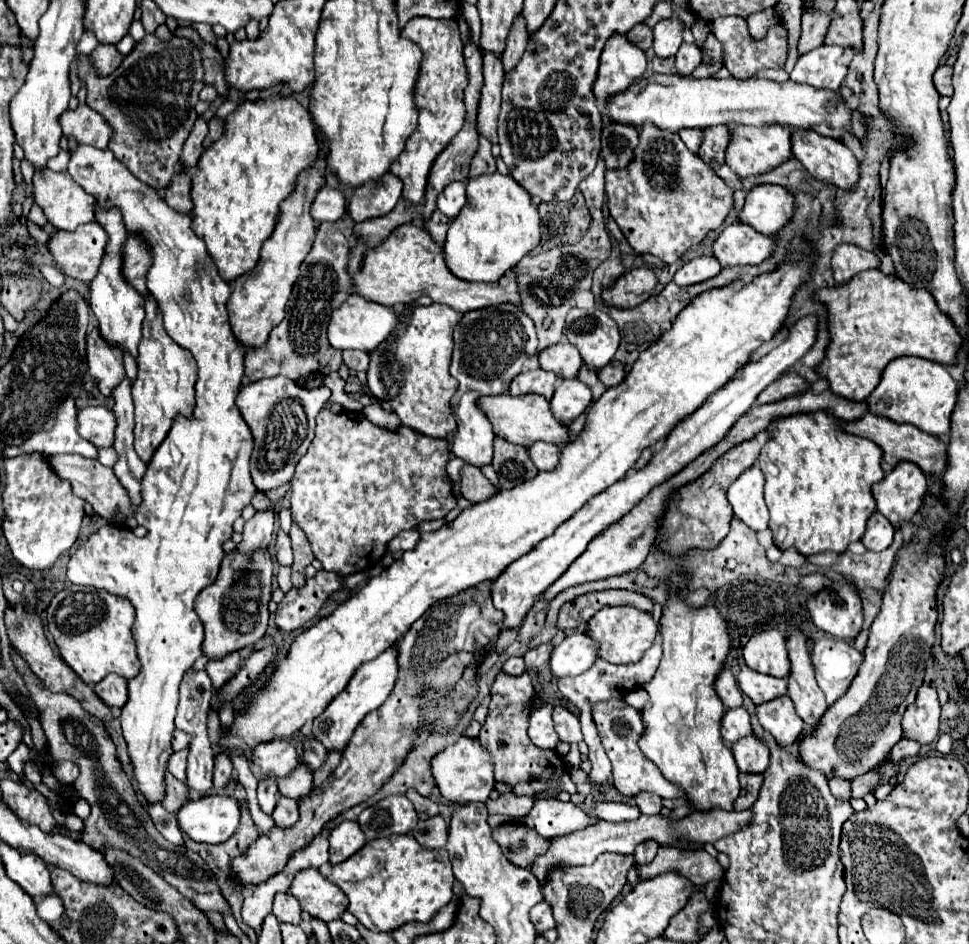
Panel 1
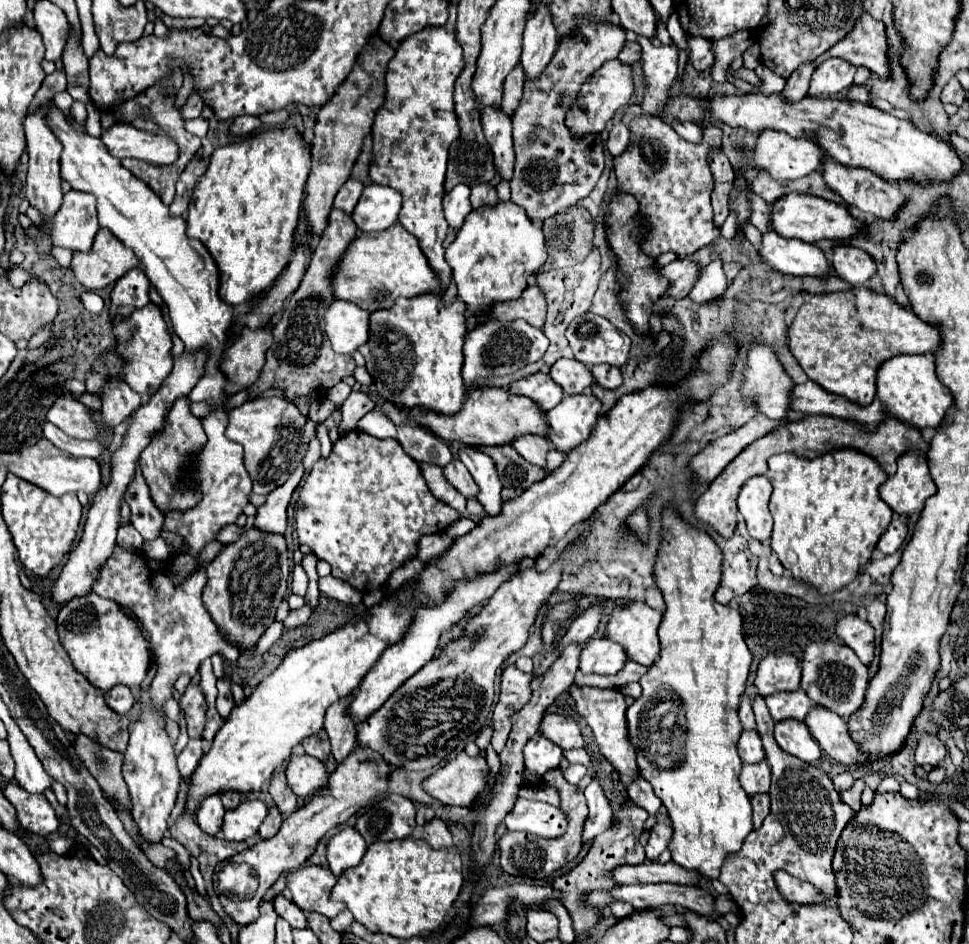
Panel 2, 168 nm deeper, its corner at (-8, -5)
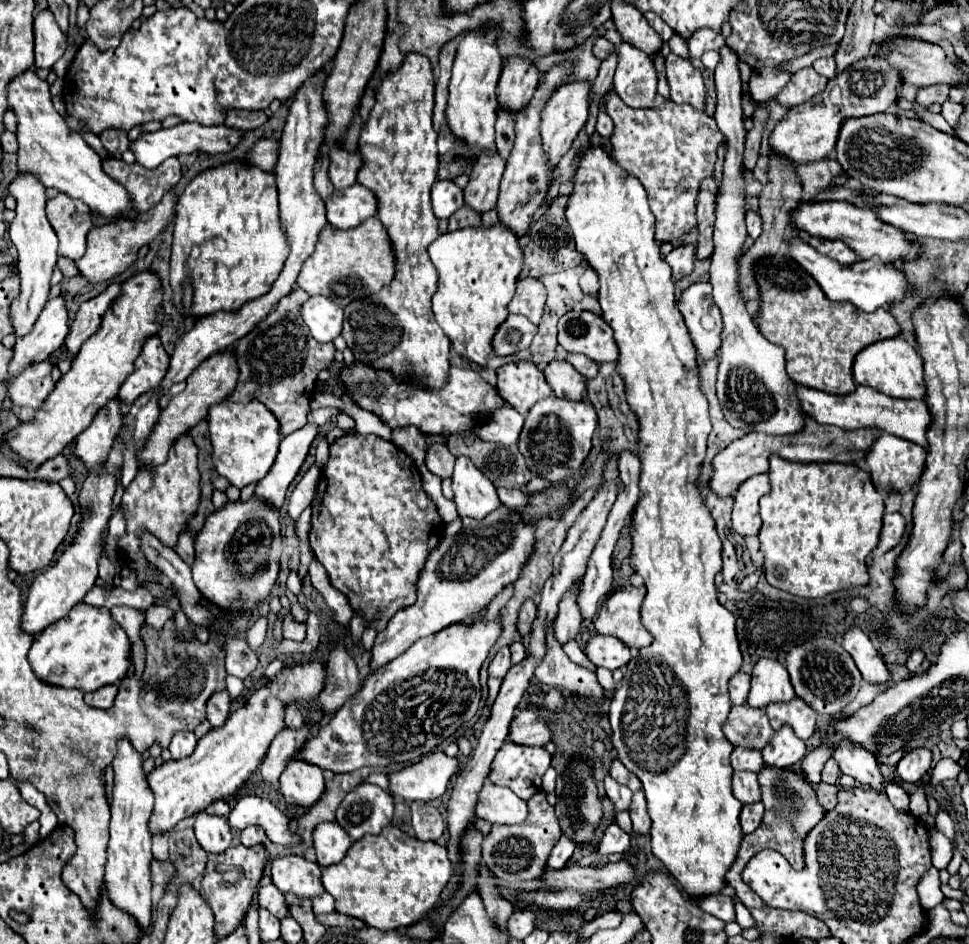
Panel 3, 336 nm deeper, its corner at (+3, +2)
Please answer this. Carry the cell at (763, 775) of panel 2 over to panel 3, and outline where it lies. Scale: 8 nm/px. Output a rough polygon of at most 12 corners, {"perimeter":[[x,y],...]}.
{"perimeter":[[734,772],[732,792],[742,804],[760,800],[756,772]]}

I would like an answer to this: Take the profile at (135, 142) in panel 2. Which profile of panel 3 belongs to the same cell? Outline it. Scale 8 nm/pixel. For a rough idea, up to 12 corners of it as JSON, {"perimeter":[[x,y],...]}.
{"perimeter":[[196,122],[130,142],[144,168],[170,156],[228,152],[242,132]]}

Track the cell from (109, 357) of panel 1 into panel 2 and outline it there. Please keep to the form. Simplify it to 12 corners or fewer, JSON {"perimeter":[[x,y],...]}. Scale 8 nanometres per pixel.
{"perimeter":[[125,381],[103,393],[101,421],[113,431],[143,403]]}

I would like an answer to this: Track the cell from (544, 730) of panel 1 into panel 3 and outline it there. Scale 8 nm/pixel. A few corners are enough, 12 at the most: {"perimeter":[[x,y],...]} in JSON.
{"perimeter":[[508,740],[488,778],[528,800],[540,790],[550,752]]}

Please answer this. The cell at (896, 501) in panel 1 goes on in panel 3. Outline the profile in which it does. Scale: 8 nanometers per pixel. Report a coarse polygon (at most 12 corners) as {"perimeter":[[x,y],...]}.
{"perimeter":[[880,434],[868,454],[872,482],[884,494],[914,486],[926,450]]}

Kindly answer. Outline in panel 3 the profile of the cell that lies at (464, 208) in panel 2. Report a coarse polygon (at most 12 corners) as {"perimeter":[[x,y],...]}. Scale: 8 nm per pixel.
{"perimeter":[[436,180],[436,218],[450,218],[464,204],[464,192],[450,180]]}

